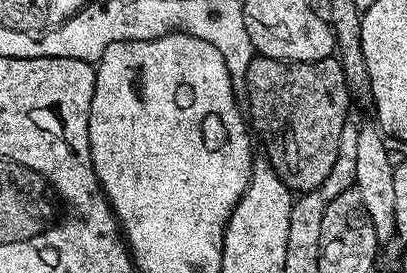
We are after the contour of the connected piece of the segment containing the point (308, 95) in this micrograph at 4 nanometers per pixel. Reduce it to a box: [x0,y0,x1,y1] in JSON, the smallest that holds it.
[242,54,350,194]

